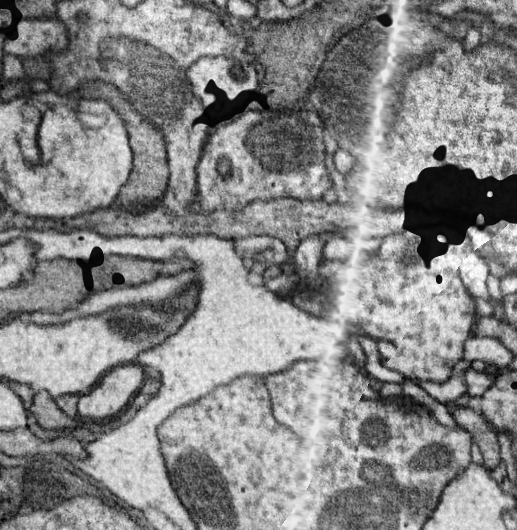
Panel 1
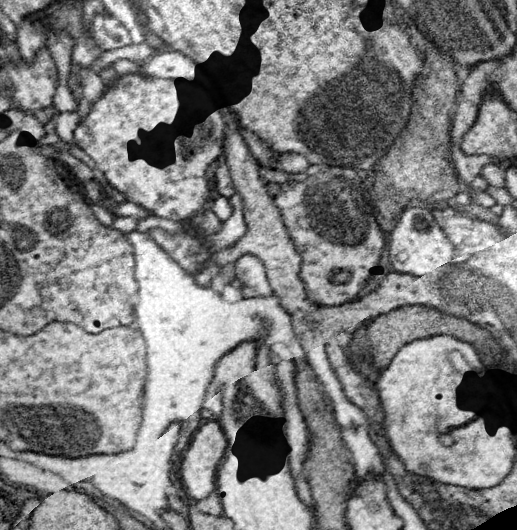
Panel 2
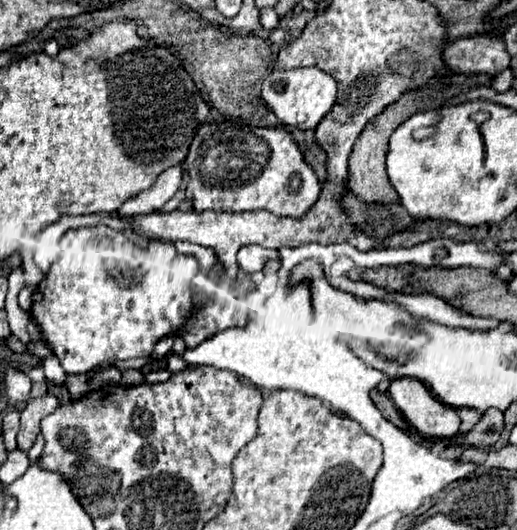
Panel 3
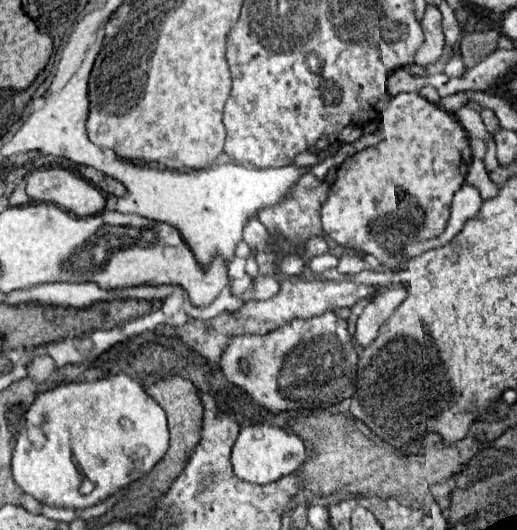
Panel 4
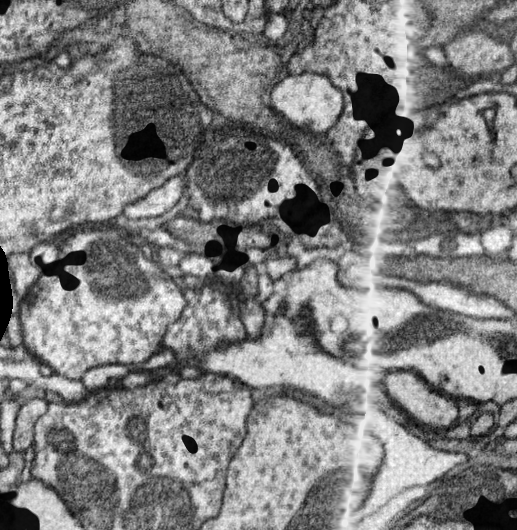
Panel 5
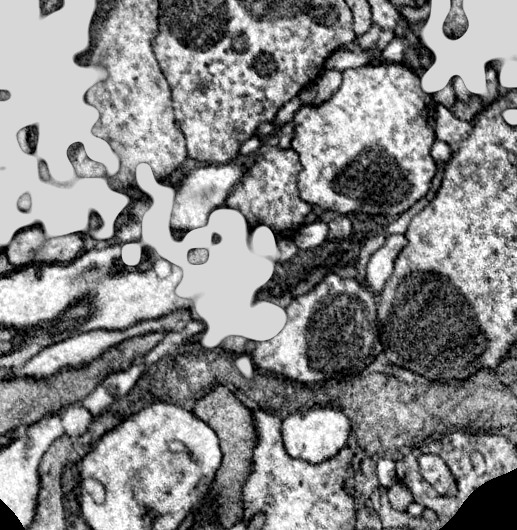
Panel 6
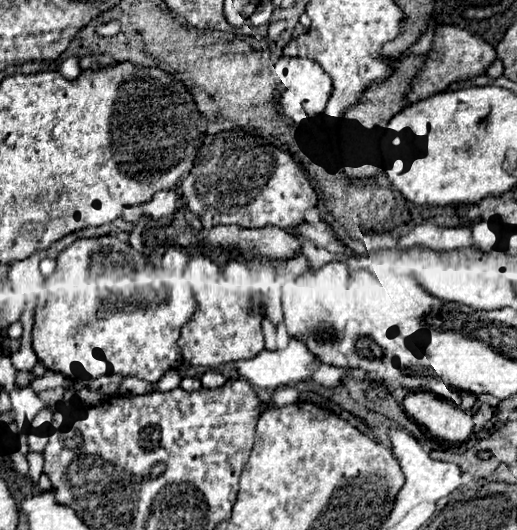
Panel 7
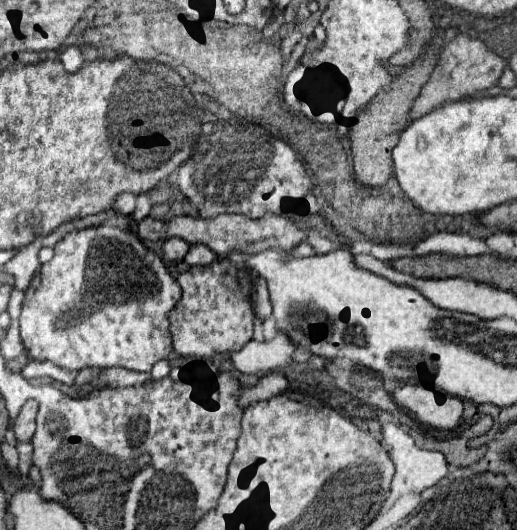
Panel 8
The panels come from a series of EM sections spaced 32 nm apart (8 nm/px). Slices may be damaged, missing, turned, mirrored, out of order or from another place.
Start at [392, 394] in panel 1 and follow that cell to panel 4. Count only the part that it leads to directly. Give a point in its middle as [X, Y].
[350, 133]

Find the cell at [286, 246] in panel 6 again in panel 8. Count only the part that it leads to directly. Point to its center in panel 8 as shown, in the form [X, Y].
[325, 303]

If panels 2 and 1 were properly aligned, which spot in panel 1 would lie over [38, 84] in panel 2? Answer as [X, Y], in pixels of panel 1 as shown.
[506, 395]

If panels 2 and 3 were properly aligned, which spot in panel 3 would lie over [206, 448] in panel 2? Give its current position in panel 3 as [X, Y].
[411, 401]

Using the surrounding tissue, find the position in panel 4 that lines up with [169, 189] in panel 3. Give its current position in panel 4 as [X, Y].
[363, 324]

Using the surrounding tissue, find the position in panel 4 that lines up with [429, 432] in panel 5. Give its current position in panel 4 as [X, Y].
[46, 164]

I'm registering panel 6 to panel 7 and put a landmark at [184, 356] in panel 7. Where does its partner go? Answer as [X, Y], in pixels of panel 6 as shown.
[283, 149]

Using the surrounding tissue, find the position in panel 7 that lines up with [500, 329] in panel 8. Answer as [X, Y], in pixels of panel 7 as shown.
[499, 318]

